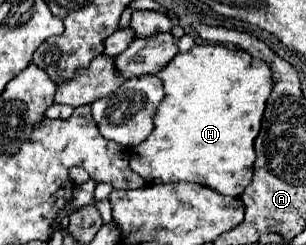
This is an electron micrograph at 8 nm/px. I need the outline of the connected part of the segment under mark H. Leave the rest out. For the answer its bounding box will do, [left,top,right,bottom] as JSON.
[131,44,273,196]

